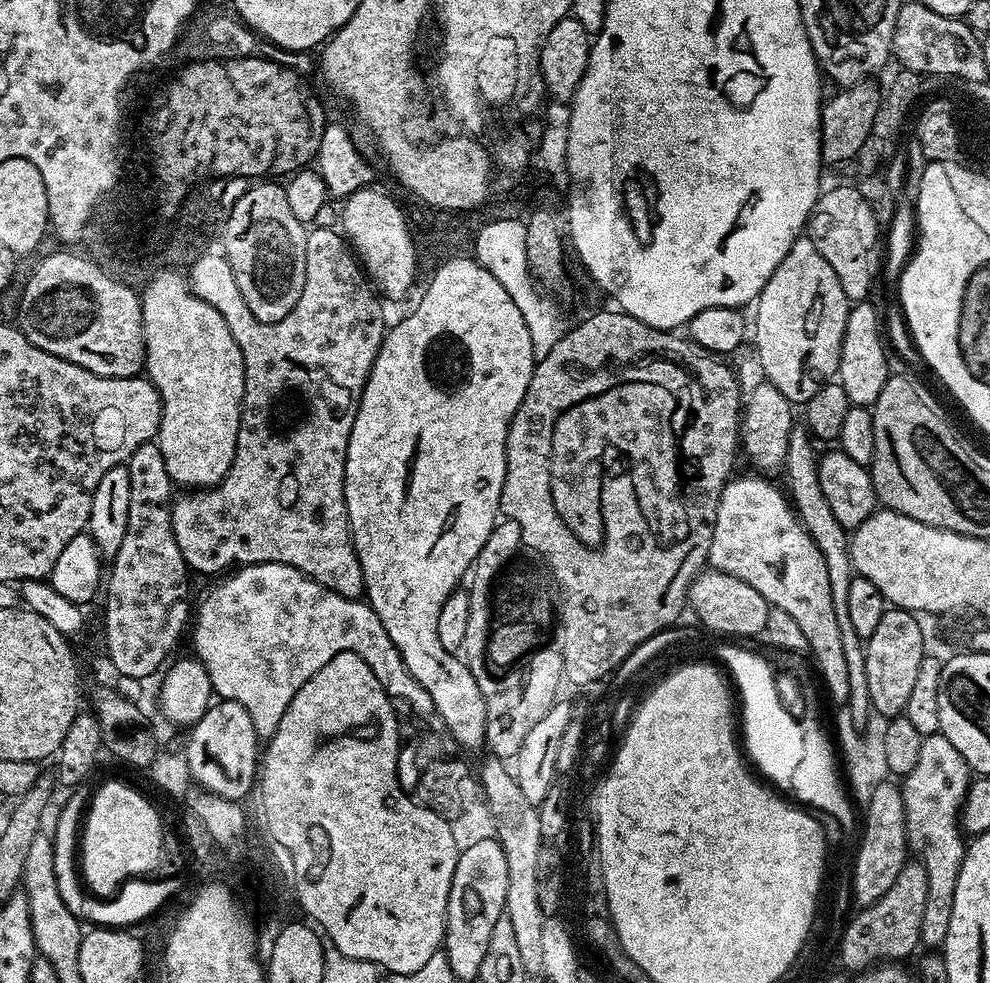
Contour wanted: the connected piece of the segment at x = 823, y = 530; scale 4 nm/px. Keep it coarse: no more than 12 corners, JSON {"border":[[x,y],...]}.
{"border":[[793,423],[783,475],[790,503],[830,577],[834,618],[854,575],[849,529],[818,478],[818,451]]}

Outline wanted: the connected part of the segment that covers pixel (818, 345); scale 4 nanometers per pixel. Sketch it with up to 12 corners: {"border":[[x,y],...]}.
{"border":[[801,234],[755,301],[763,379],[803,406],[850,301]]}

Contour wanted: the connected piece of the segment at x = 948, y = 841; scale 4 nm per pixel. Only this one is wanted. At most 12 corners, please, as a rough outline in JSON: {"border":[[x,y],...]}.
{"border":[[943,732],[900,784],[908,851],[926,870],[921,941],[950,930],[974,779]]}

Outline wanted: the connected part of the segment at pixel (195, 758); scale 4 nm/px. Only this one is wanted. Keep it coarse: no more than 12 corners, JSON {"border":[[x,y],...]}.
{"border":[[213,703],[186,753],[203,791],[243,801],[258,776],[246,706]]}

